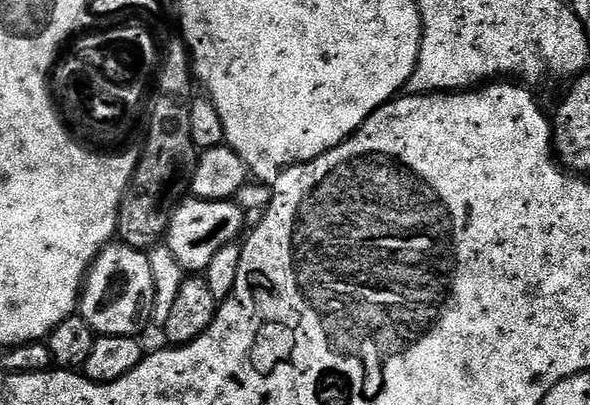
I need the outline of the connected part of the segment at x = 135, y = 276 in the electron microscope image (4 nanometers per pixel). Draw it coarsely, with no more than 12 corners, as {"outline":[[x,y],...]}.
{"outline":[[103,246],[80,313],[99,335],[133,331],[154,310],[149,253]]}

